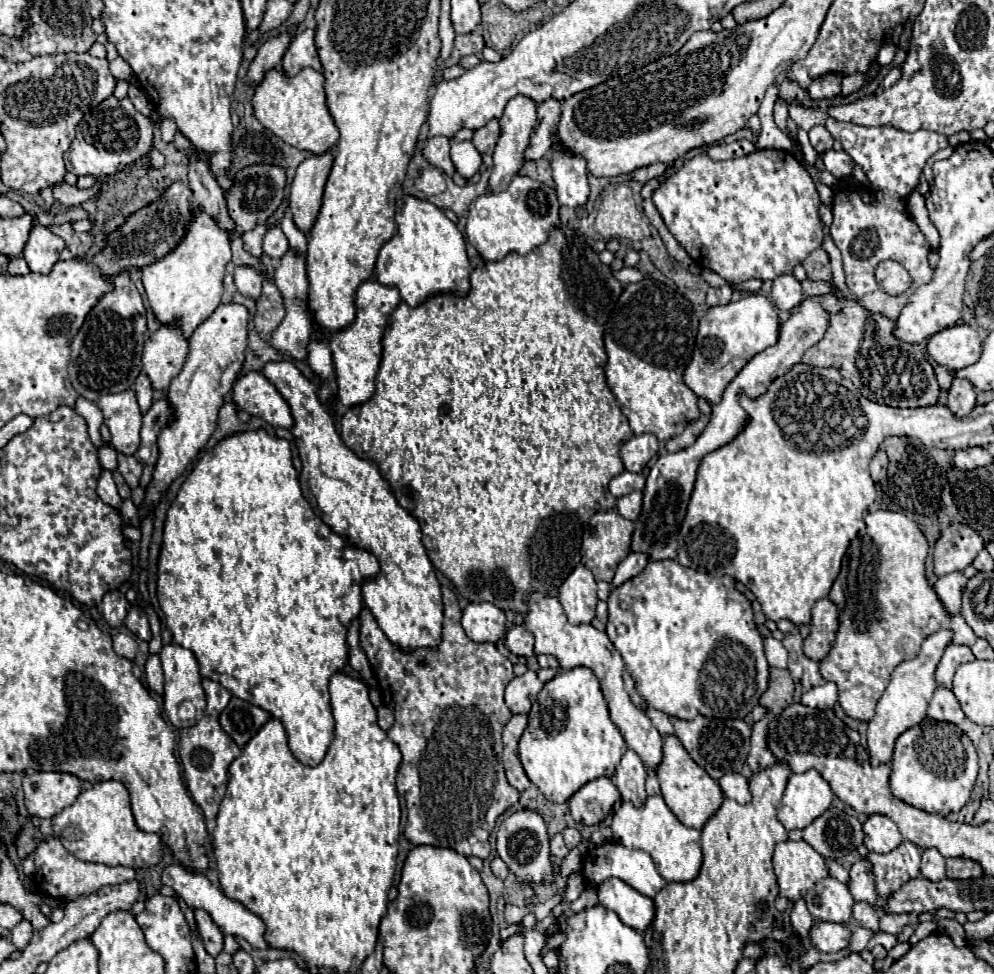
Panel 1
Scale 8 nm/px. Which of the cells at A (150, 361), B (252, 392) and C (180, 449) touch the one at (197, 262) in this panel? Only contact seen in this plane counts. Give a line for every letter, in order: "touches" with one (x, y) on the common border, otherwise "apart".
A: touches (179, 329)
B: apart
C: touches (205, 320)

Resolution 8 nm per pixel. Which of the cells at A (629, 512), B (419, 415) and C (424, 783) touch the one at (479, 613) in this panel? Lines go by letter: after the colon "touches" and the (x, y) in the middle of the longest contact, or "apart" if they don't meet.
A: apart
B: touches (489, 603)
C: touches (467, 635)

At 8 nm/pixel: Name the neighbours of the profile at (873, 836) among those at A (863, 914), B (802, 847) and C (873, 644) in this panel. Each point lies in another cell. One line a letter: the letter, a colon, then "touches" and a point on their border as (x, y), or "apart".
A: apart
B: apart
C: apart

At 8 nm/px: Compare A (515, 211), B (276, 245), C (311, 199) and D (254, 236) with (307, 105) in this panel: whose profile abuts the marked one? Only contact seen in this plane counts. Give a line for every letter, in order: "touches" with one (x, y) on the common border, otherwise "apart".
A: apart
B: apart
C: touches (322, 153)
D: apart

